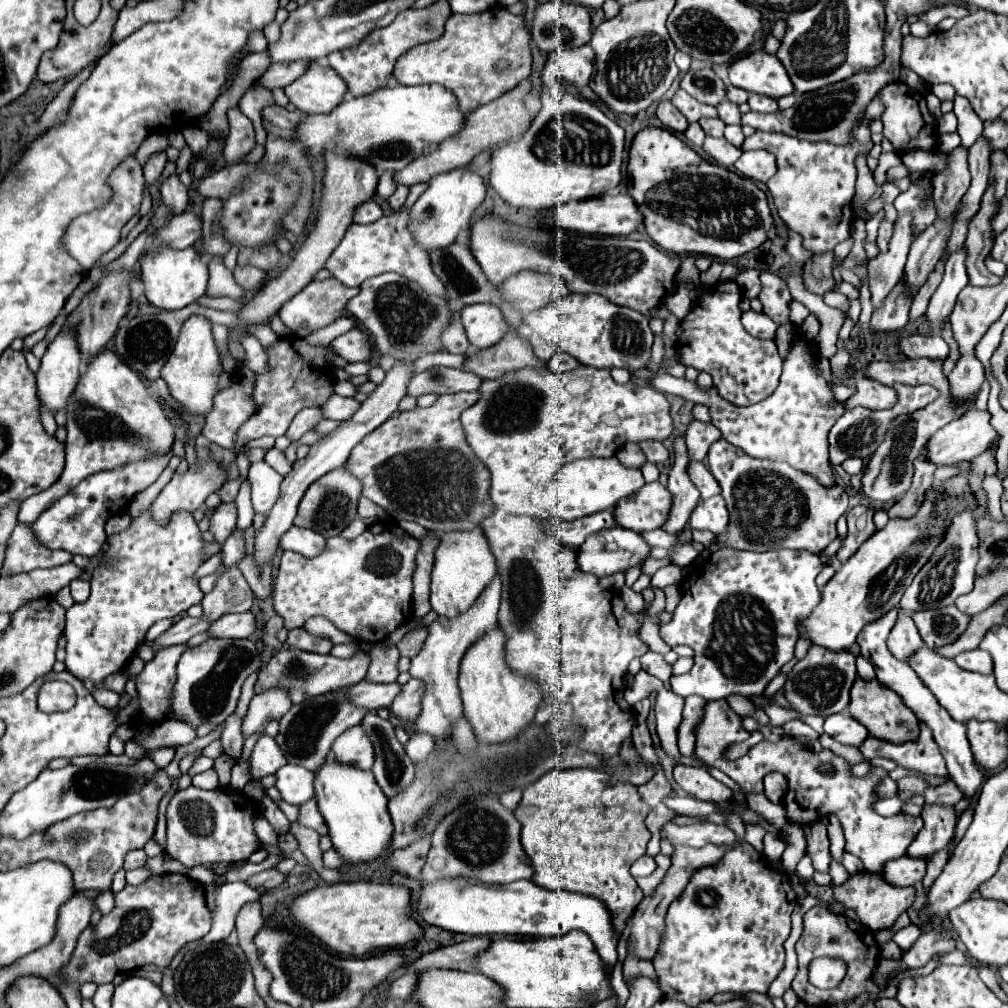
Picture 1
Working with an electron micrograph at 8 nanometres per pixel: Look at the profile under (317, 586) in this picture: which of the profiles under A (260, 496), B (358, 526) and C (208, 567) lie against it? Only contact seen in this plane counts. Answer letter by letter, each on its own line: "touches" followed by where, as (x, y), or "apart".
A: apart
B: touches (354, 537)
C: apart

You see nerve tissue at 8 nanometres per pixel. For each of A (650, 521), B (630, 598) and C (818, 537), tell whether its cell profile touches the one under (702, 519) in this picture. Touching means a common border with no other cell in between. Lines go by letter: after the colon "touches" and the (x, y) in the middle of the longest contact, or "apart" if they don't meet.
A: apart
B: apart
C: touches (728, 515)

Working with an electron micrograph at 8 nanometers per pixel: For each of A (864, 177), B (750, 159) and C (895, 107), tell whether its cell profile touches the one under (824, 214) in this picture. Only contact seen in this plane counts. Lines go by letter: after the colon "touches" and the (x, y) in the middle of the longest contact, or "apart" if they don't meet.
A: touches (856, 178)
B: touches (771, 153)
C: touches (882, 103)

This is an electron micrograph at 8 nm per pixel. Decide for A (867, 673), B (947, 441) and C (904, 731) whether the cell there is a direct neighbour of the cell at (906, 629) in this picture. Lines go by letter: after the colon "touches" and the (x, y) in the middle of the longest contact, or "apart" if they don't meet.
A: apart
B: apart
C: apart

